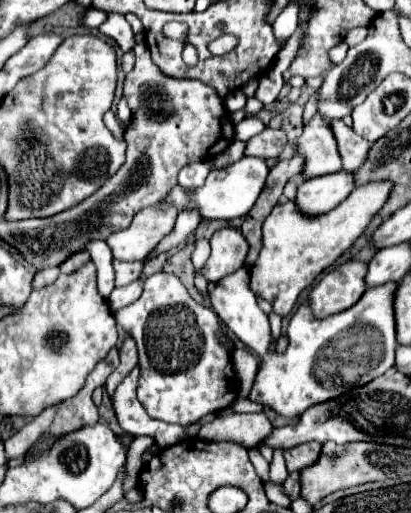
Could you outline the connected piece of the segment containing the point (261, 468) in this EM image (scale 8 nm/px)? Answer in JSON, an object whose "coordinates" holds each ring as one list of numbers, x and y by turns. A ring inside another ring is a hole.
{"coordinates":[[249,448,249,456,251,456,251,462,255,462,255,472,257,472,257,476,263,480,263,482,267,482,269,480,269,464,265,462,265,458,257,452,257,450,253,450,253,448]]}

